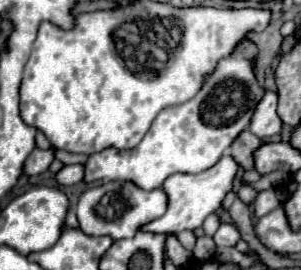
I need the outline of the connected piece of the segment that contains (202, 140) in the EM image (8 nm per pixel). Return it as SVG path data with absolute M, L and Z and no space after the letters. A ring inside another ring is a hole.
M233 53L219 61L215 73L193 99L177 107L163 109L135 149L105 149L101 153L93 153L85 163L83 181L131 181L141 189L151 191L161 187L173 173L201 173L215 165L235 137L249 127L253 107L261 95L263 89L253 77L253 65L245 57ZM213 121L223 121L223 125L215 125Z

